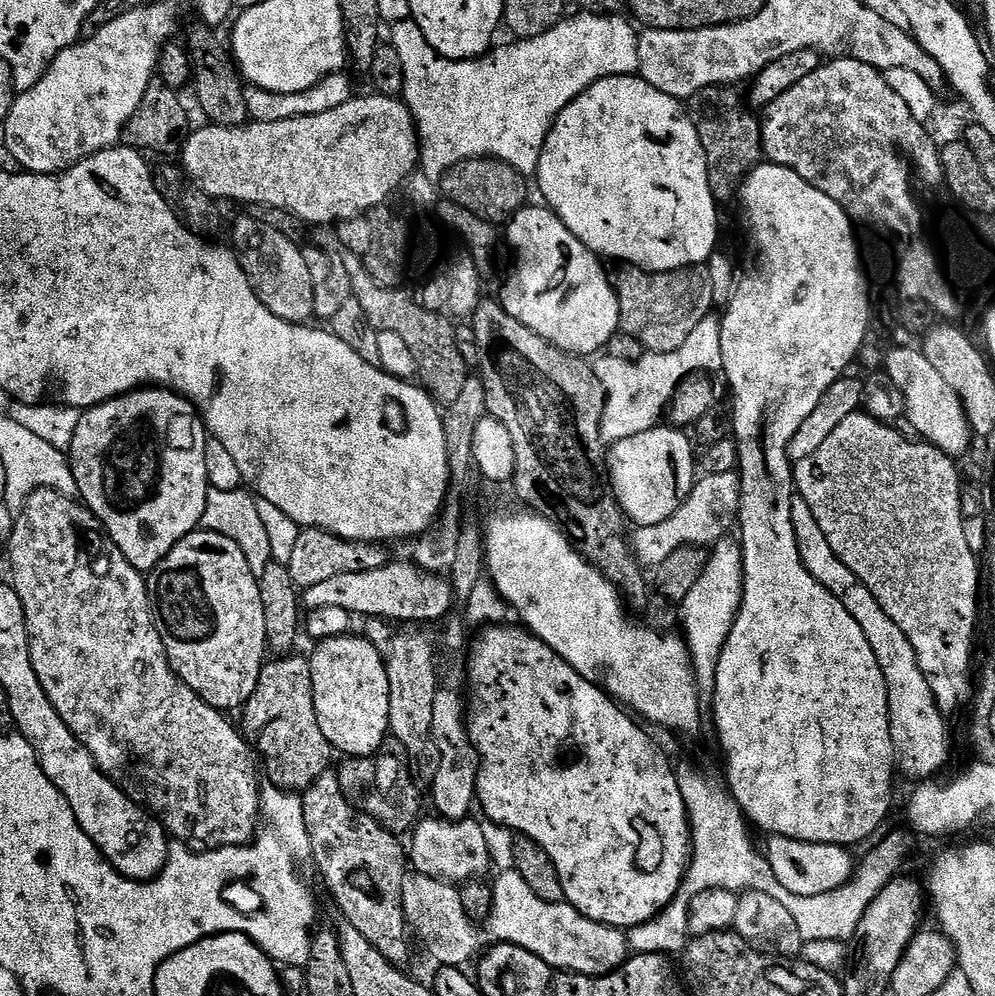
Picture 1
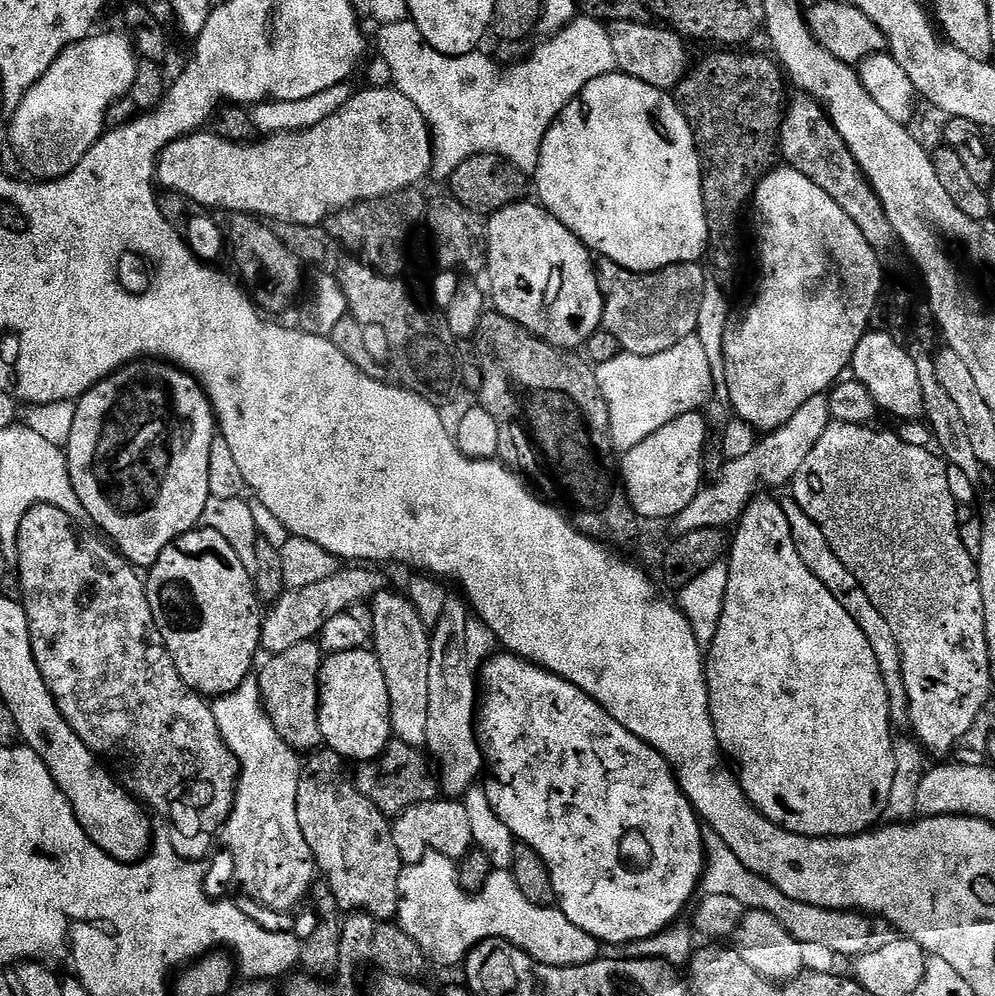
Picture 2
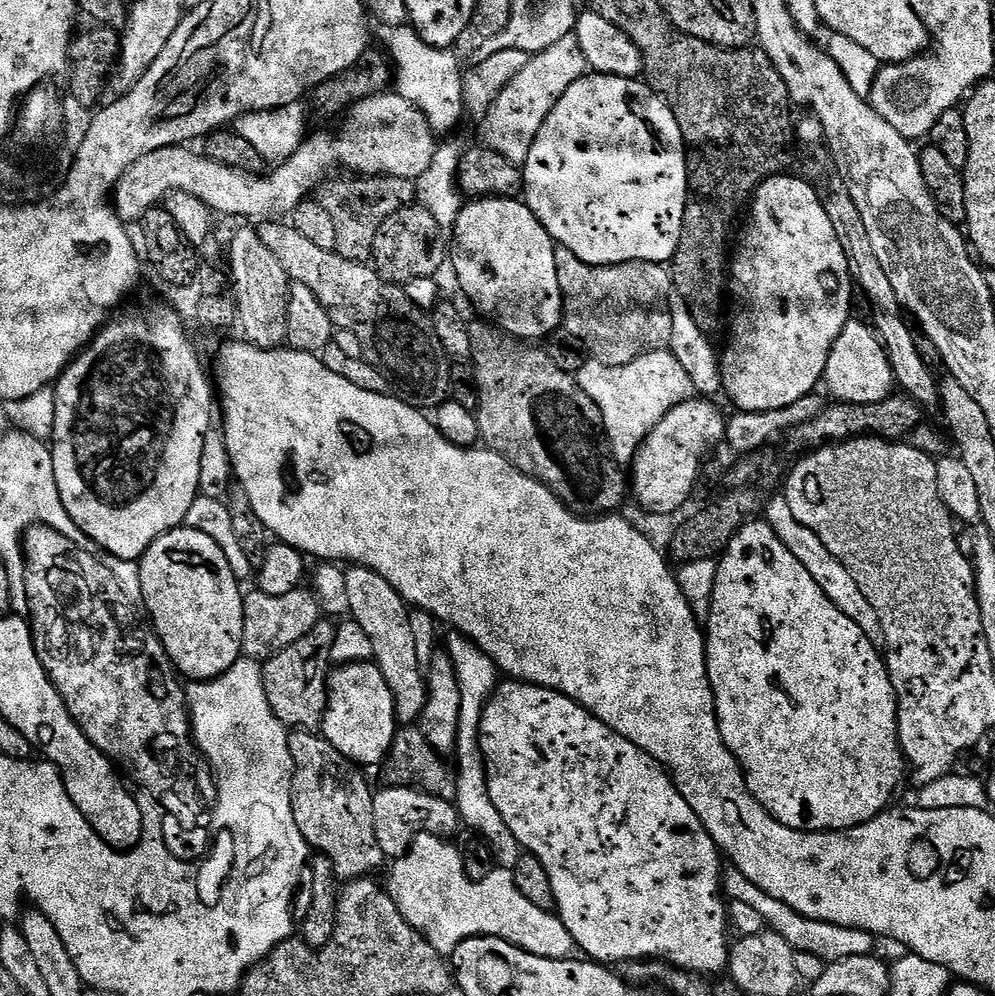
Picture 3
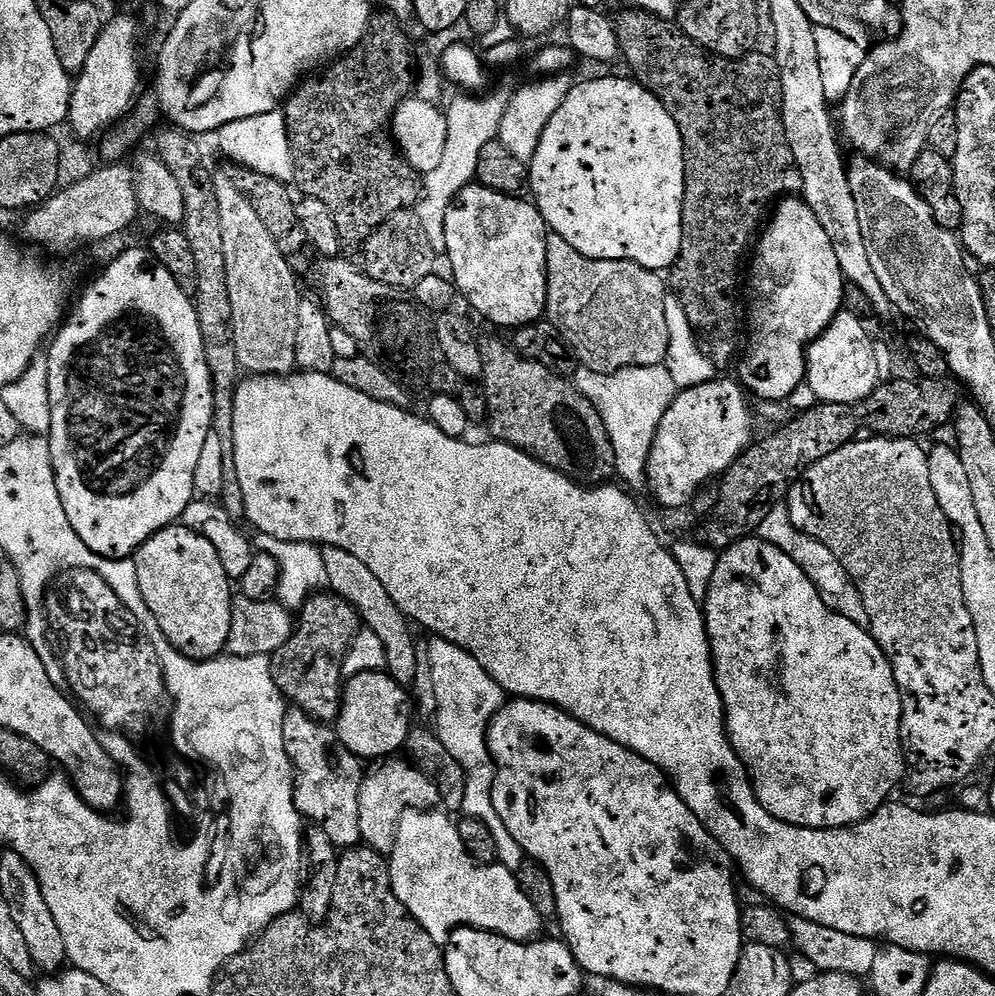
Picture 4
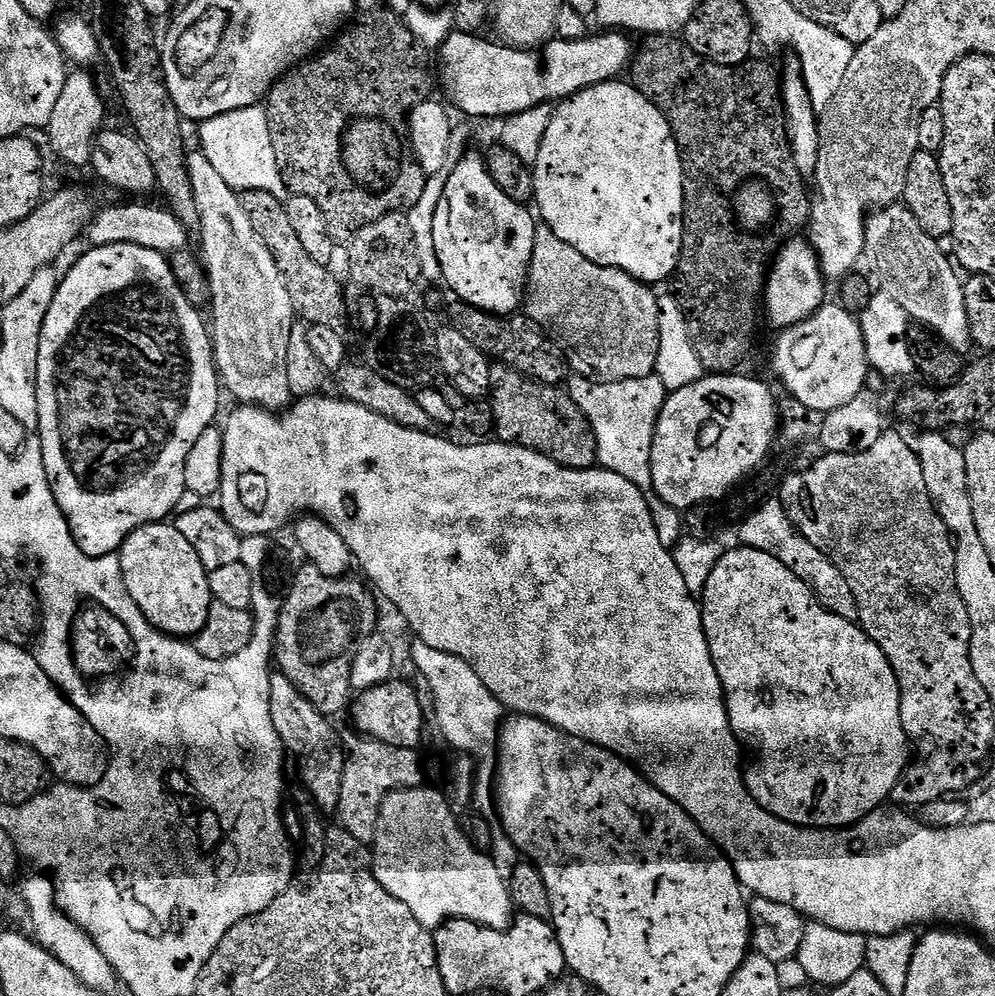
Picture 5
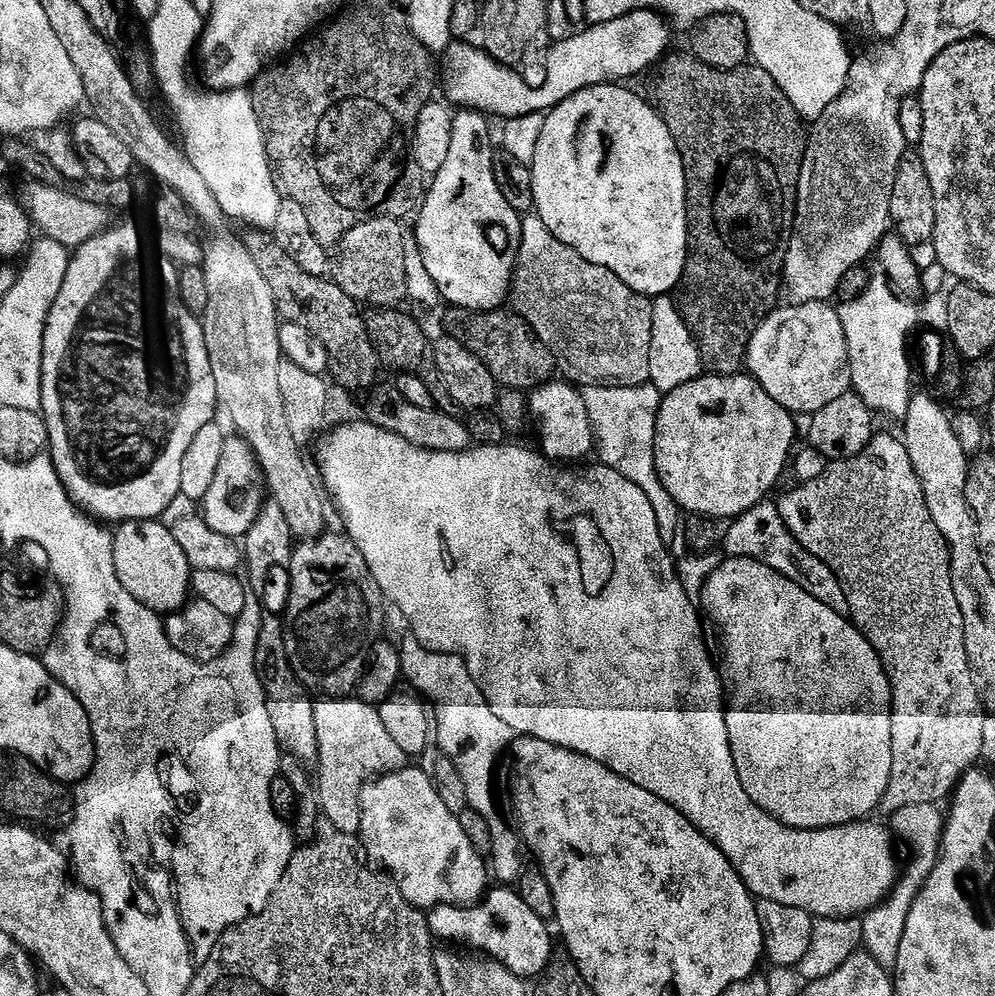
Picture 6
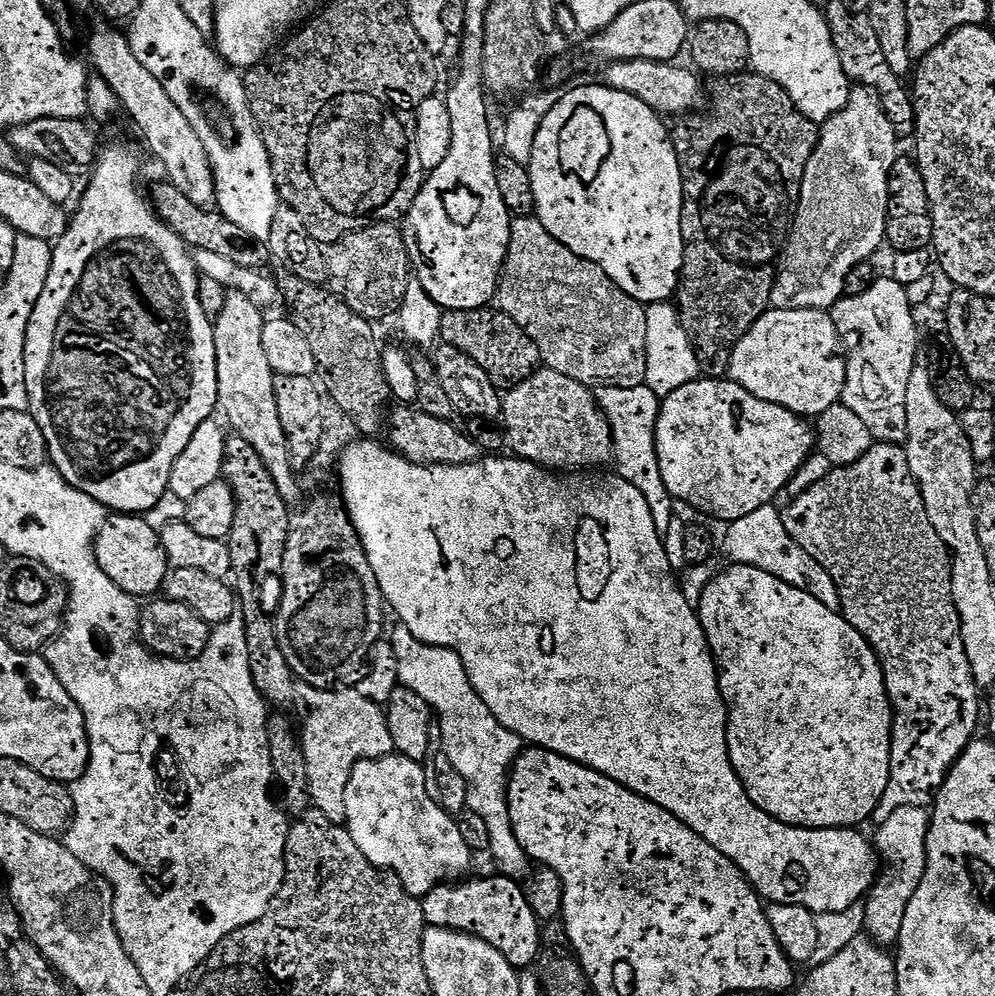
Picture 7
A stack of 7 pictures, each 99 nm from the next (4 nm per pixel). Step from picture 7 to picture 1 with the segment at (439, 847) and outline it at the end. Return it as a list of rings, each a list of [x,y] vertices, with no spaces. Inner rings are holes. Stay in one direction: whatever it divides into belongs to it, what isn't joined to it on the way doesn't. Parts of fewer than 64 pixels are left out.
[[[514,870],[500,872],[497,877],[492,889],[492,912],[483,925],[489,941],[517,944],[552,968],[575,972],[577,976],[606,976],[623,969],[630,949],[627,935],[621,929],[586,918],[570,903],[551,904],[538,898],[526,886],[526,878]],[[412,874],[402,886],[402,906],[405,921],[424,948],[437,960],[437,965],[458,968],[467,965],[467,960],[481,951],[484,936],[479,932],[477,921],[469,918],[462,906],[460,888],[446,880]]]

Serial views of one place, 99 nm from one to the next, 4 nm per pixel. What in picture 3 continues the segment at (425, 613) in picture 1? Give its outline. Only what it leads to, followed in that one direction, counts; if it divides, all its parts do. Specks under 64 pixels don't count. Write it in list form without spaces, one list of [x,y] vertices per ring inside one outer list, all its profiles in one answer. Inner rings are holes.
[[[259,590],[244,597],[243,655],[250,660],[269,660],[274,654],[294,646],[298,638],[306,638],[322,618],[322,604],[315,591],[297,590],[290,594],[271,596]]]

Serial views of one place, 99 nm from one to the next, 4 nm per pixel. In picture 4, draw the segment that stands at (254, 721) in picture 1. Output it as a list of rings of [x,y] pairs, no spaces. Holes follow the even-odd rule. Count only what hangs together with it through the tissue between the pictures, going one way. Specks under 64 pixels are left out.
[[[328,590],[309,596],[299,605],[299,608],[300,616],[298,612],[294,620],[292,637],[270,657],[272,677],[289,705],[302,709],[311,720],[332,722],[340,715],[340,697],[342,695],[340,671],[342,670],[344,655],[350,646],[350,642],[360,631],[362,621],[354,605]]]

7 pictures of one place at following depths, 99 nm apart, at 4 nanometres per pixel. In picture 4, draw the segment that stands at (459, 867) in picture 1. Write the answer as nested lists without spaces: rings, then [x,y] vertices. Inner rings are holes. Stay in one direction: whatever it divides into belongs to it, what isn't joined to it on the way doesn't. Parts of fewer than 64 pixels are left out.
[[[388,758],[377,763],[373,772],[365,775],[360,786],[360,797],[358,798],[358,826],[360,827],[360,839],[367,847],[373,848],[381,854],[391,853],[392,840],[396,837],[396,824],[400,821],[402,813],[409,810],[432,810],[441,803],[438,786],[426,774],[419,772],[407,759]]]

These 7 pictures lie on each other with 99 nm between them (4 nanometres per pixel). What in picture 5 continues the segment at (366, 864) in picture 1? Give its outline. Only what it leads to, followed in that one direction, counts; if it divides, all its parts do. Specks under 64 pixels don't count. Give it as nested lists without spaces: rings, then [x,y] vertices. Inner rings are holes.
[[[280,671],[272,672],[270,678],[270,718],[278,738],[284,743],[287,755],[296,759],[300,767],[300,776],[308,787],[311,799],[321,810],[339,809],[344,778],[346,753],[342,747],[341,737],[336,737],[332,729],[333,721],[320,713]]]

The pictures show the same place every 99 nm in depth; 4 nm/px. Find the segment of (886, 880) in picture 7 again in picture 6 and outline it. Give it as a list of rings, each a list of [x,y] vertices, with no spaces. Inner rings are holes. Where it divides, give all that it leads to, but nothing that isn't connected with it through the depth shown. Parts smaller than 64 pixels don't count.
[[[919,803],[918,806],[903,807],[890,816],[890,828],[897,837],[900,836],[912,847],[913,860],[909,862],[908,869],[903,869],[890,897],[884,903],[877,905],[871,912],[863,917],[864,942],[863,947],[878,965],[887,970],[895,969],[898,962],[899,950],[902,947],[902,934],[906,934],[907,919],[910,910],[924,889],[924,883],[930,878],[936,860],[940,857],[940,845],[944,842],[945,813],[940,813],[936,804]]]

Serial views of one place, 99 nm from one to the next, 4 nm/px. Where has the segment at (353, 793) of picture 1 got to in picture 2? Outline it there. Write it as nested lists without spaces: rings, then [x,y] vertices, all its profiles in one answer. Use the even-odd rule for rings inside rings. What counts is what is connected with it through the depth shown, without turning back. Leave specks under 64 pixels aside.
[[[393,739],[381,756],[361,763],[357,768],[360,769],[354,772],[356,788],[389,818],[410,810],[410,806],[441,799],[440,781],[434,771],[433,761],[421,749],[404,745],[398,739]]]

